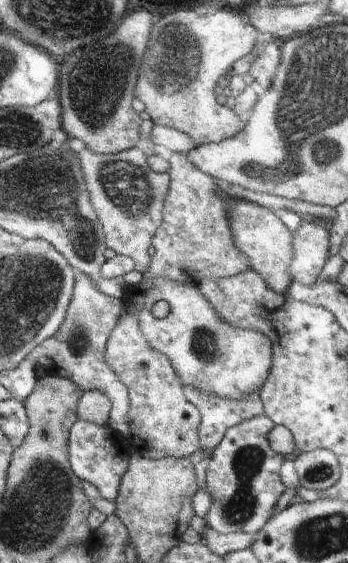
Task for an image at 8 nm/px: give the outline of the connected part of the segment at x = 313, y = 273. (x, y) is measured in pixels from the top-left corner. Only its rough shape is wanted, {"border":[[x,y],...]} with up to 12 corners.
{"border":[[304,220],[295,238],[293,279],[305,286],[331,253],[328,224]]}

